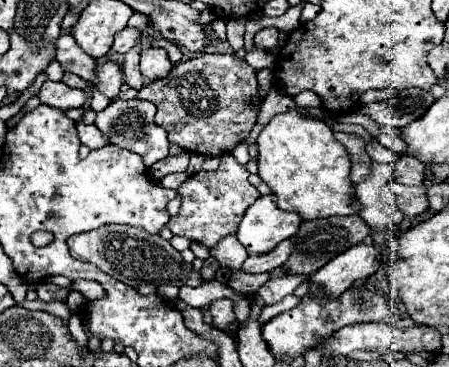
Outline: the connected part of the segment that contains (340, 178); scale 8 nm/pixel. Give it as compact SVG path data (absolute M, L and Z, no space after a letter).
M304 108L278 114L258 136L258 176L270 186L278 198L278 208L298 212L302 220L328 218L328 216L350 216L362 210L356 198L356 190L350 182L350 156L348 150L334 138L334 132L322 120L312 120L304 114Z

